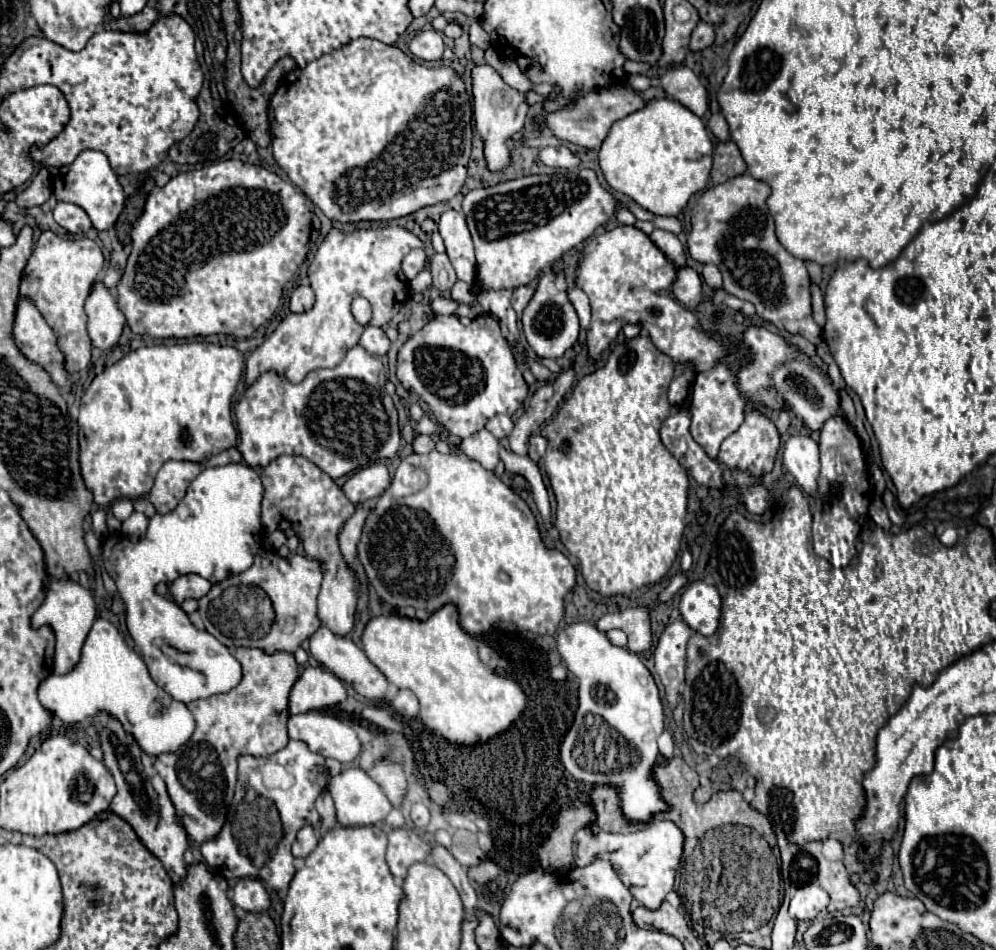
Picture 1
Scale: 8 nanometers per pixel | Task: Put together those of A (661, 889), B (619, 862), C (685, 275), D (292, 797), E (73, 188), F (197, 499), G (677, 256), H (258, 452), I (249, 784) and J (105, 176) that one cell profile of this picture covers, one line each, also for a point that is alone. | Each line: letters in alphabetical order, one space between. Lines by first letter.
A B
C
D I
E J
F
G
H

